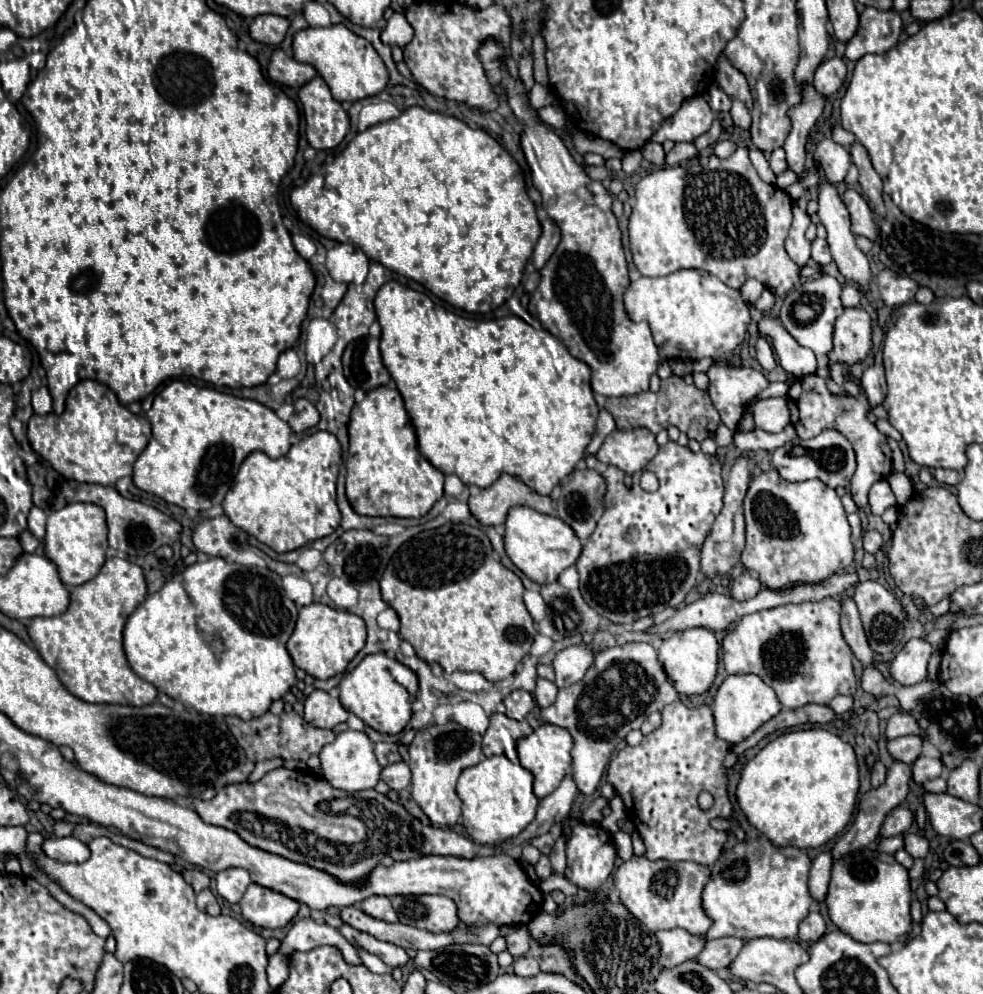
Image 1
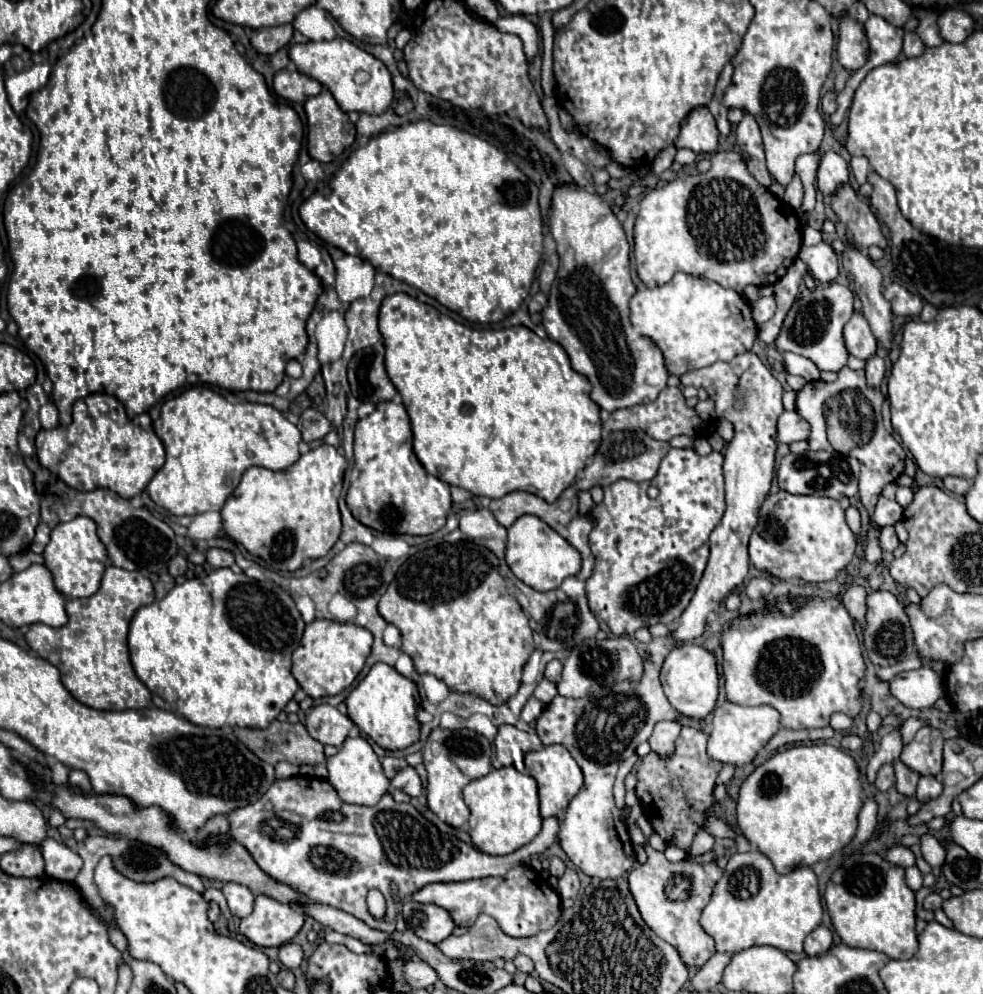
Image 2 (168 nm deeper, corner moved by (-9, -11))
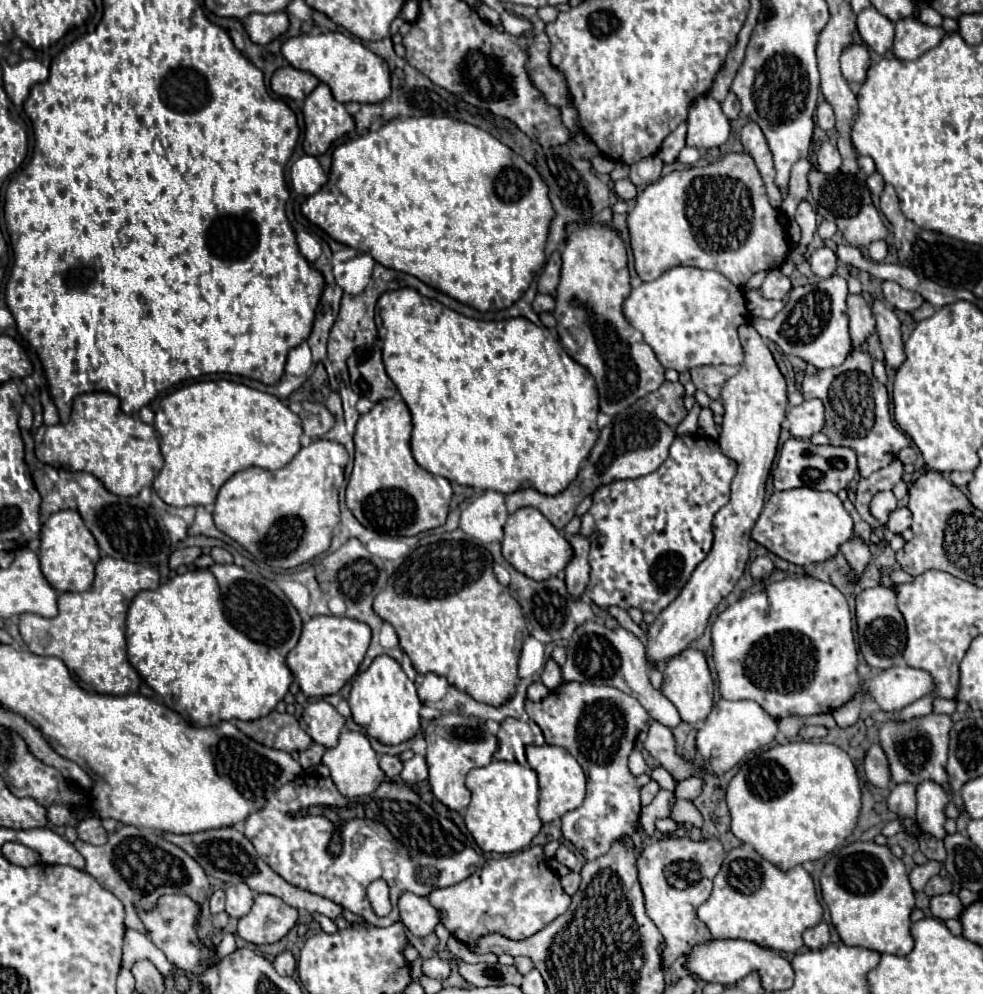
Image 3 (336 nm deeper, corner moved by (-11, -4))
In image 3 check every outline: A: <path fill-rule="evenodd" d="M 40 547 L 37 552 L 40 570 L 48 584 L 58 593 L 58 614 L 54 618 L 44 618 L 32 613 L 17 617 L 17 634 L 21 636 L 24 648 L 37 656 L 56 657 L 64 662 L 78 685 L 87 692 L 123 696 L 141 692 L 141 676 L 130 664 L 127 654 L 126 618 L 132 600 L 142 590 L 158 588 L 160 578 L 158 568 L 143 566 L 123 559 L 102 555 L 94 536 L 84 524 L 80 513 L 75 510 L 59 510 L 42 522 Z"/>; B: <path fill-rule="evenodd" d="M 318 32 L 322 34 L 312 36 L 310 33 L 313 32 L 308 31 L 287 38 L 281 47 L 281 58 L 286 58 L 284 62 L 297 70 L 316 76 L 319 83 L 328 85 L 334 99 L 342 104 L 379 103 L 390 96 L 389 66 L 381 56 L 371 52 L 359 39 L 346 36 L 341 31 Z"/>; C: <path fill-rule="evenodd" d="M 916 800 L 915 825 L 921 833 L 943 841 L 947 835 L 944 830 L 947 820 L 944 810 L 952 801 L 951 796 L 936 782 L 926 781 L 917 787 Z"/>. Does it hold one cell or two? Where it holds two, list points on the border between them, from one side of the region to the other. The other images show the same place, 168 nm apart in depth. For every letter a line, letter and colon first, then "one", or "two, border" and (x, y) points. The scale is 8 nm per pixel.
A: two, border (102, 555), (95, 564), (94, 577), (90, 587), (83, 591), (62, 591), (58, 593)
B: one
C: one

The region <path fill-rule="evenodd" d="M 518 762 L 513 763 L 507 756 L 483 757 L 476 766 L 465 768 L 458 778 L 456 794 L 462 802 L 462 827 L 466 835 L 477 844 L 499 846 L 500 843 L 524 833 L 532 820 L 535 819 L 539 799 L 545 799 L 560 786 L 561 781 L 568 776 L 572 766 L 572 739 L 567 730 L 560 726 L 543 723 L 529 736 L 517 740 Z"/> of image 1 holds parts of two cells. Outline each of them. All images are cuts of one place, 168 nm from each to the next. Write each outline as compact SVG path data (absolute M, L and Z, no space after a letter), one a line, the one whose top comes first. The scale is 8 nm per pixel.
M543 723L529 736L517 740L518 762L531 772L534 777L533 792L538 799L545 799L560 786L561 781L568 776L572 766L572 739L567 730L560 726Z
M507 756L483 757L482 762L476 766L465 768L458 778L456 785L456 794L462 802L462 827L466 830L466 835L470 840L477 844L499 846L500 843L524 833L532 820L535 819L539 799L533 792L534 777L531 772L519 762L513 763Z

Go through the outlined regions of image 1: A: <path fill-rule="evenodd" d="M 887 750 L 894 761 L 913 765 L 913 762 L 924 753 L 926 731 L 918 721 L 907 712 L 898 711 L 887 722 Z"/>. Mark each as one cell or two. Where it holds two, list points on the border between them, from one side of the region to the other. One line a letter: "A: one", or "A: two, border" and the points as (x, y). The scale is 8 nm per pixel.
A: two, border (887, 739), (912, 734), (918, 735), (924, 740)

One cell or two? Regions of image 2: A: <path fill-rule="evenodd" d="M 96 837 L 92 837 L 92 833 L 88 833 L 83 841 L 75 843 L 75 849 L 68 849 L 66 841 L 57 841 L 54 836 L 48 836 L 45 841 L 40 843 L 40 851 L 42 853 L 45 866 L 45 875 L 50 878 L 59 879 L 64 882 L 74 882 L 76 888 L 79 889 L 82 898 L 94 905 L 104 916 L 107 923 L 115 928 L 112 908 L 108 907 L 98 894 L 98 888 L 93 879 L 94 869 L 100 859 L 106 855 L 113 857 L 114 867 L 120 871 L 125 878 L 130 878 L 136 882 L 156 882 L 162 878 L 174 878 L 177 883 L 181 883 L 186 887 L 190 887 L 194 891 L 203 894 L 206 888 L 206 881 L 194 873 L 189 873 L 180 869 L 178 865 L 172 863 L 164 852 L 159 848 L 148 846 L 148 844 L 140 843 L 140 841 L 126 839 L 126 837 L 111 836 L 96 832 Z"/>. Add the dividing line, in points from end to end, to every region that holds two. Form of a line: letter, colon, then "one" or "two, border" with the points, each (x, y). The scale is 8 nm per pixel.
A: two, border (75, 848), (75, 851), (82, 860), (82, 866), (73, 881)

